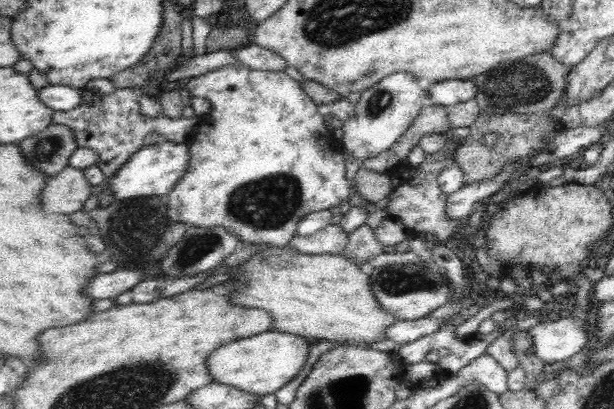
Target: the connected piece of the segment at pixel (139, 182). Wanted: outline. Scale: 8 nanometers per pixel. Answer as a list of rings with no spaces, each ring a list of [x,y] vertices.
[[[161,138],[153,145],[145,145],[133,153],[116,171],[115,175],[109,177],[106,183],[108,193],[113,195],[114,200],[124,201],[132,197],[165,198],[166,194],[174,188],[183,173],[187,169],[188,150],[186,143],[175,143]]]

